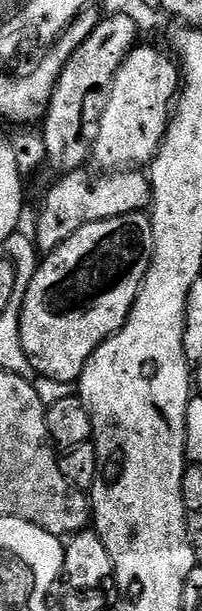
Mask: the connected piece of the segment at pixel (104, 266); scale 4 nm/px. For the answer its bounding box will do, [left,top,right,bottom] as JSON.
[20,212,153,382]

